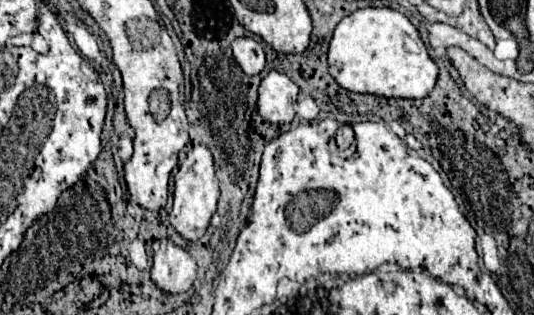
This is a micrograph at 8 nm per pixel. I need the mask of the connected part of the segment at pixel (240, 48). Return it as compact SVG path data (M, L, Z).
M252 37L234 39L232 51L234 51L234 59L242 67L242 71L246 71L246 75L258 75L266 65L264 47L260 41L256 41Z

